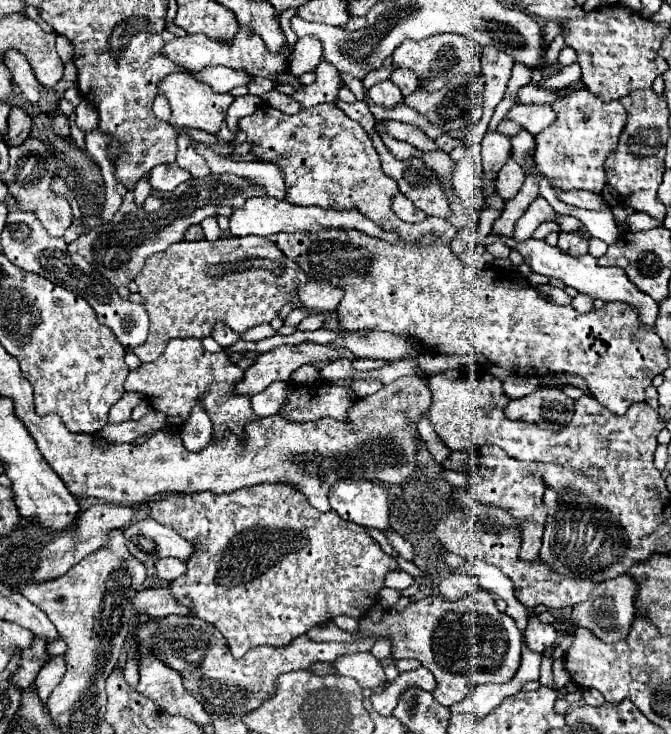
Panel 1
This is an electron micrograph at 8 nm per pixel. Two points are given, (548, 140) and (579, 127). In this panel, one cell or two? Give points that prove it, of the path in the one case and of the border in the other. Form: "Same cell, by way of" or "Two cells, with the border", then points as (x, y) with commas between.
Same cell, by way of (567, 143)

